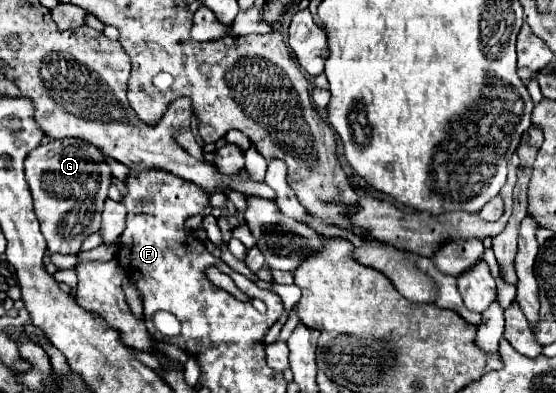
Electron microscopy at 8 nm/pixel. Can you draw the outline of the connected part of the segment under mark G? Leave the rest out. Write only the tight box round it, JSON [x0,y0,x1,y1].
[26,139,110,253]

